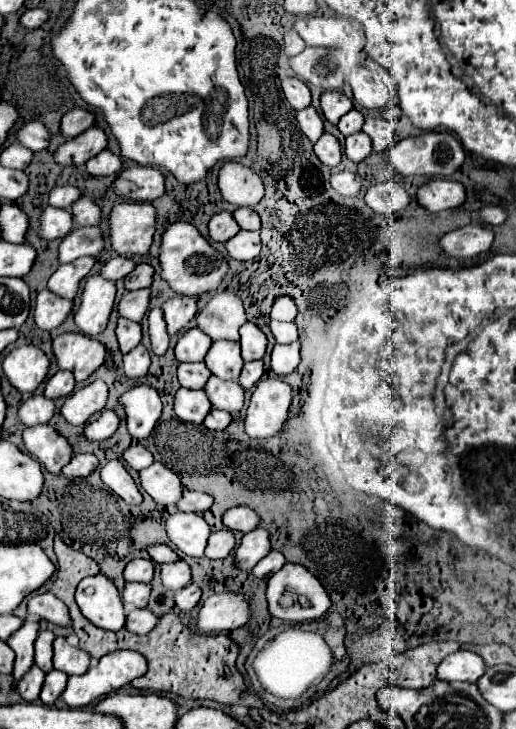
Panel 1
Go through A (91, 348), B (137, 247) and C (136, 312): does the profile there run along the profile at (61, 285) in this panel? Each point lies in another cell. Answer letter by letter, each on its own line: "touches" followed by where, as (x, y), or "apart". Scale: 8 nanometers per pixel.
A: apart
B: apart
C: apart

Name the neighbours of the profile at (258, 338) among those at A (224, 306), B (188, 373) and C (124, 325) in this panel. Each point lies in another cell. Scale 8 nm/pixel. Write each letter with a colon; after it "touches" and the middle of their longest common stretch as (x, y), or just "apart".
A: touches (239, 332)
B: apart
C: apart

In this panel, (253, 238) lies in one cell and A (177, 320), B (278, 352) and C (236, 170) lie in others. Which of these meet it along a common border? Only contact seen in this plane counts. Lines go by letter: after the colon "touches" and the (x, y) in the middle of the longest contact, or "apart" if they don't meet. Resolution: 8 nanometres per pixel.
A: apart
B: apart
C: apart

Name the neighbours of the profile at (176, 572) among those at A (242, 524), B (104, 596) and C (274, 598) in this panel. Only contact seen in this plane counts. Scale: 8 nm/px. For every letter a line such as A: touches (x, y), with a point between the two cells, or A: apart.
A: apart
B: apart
C: apart

